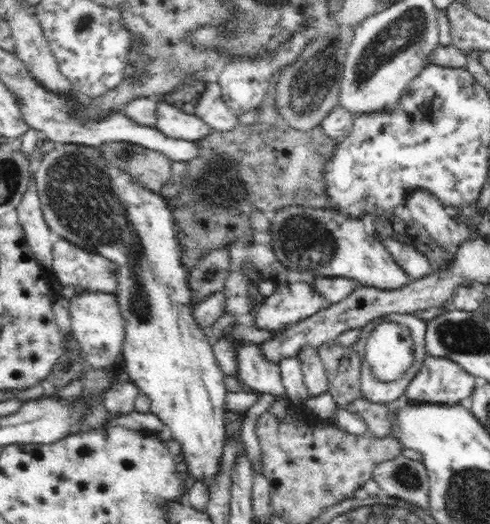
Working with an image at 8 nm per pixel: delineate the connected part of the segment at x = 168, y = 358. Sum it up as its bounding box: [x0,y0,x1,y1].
[35,143,228,483]

